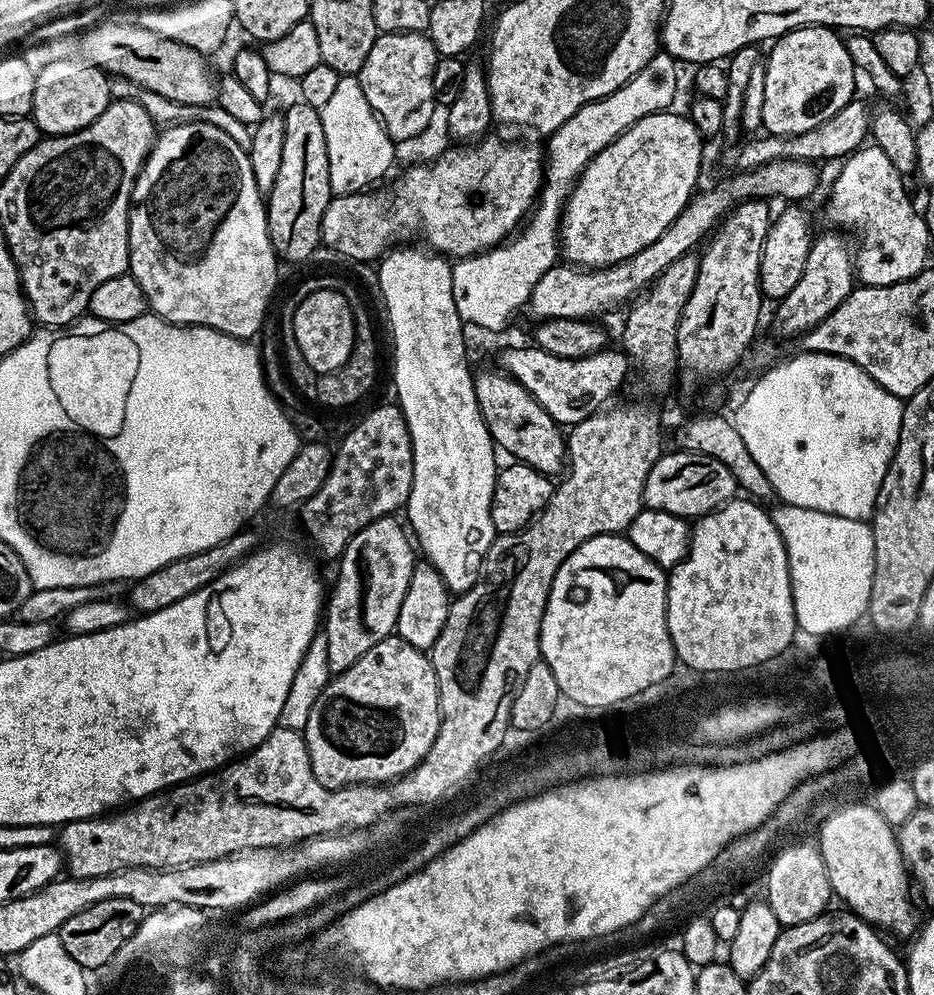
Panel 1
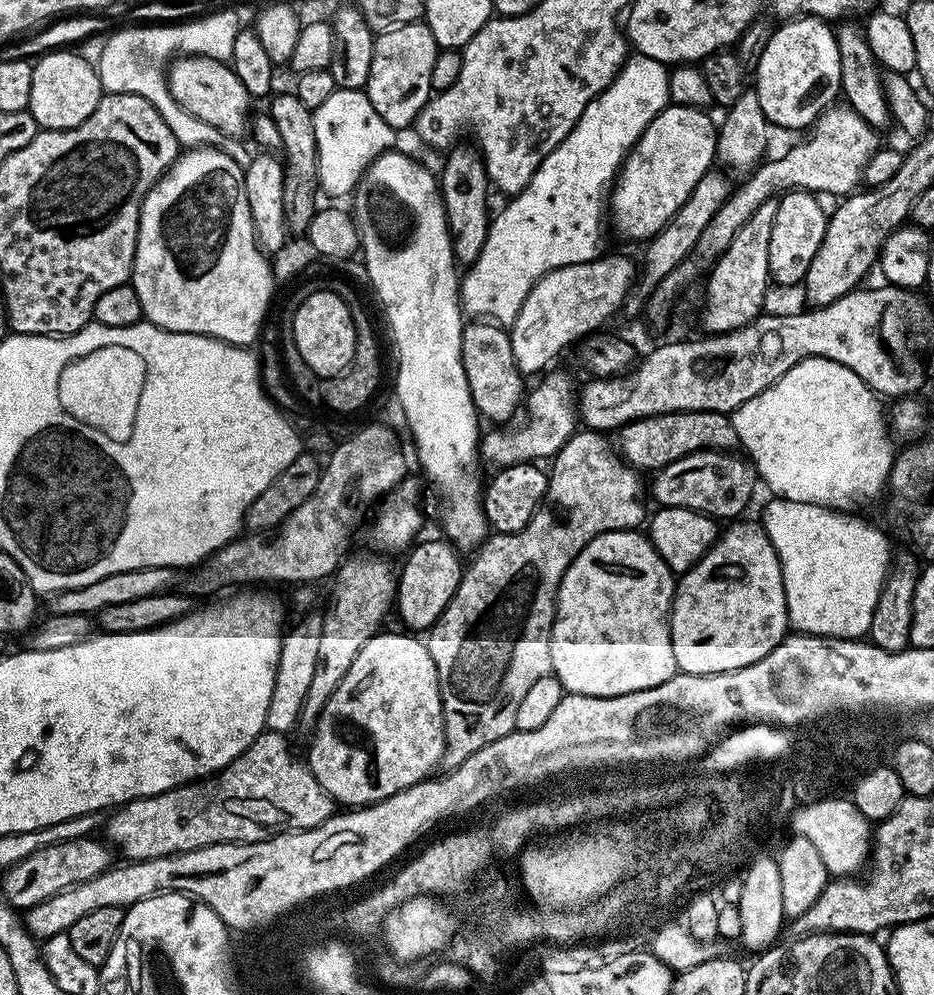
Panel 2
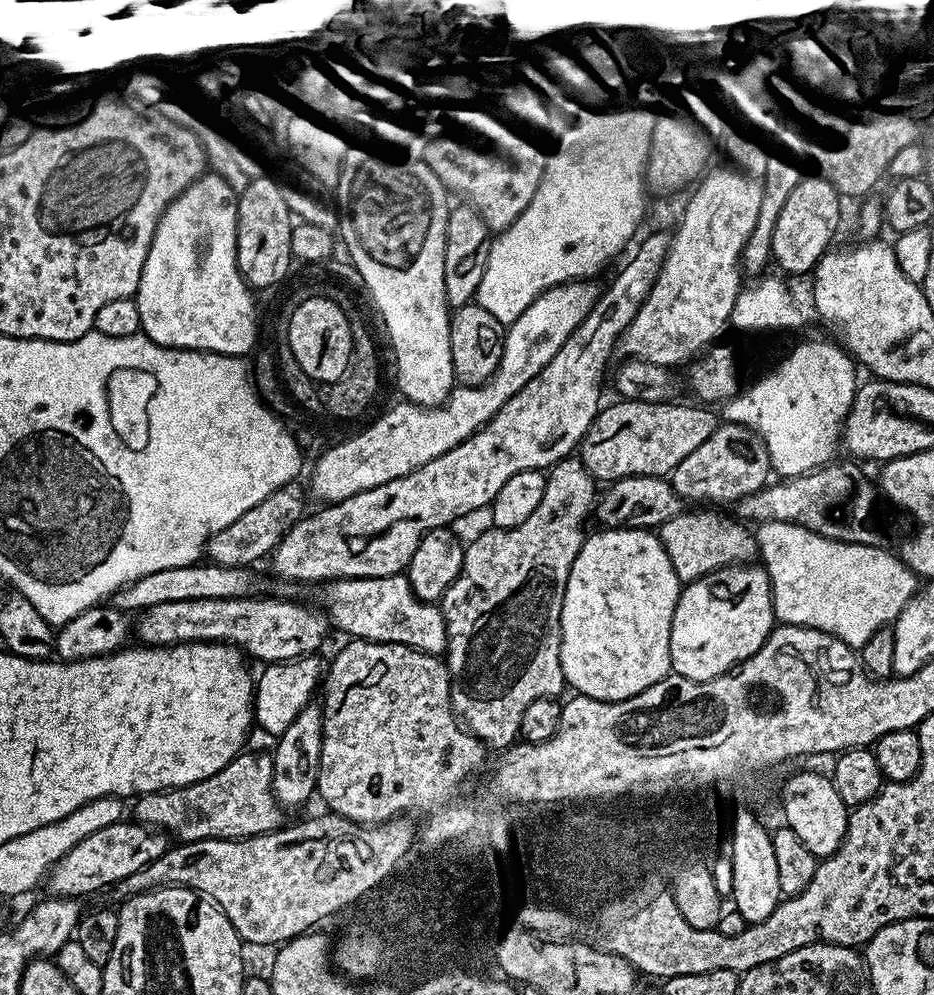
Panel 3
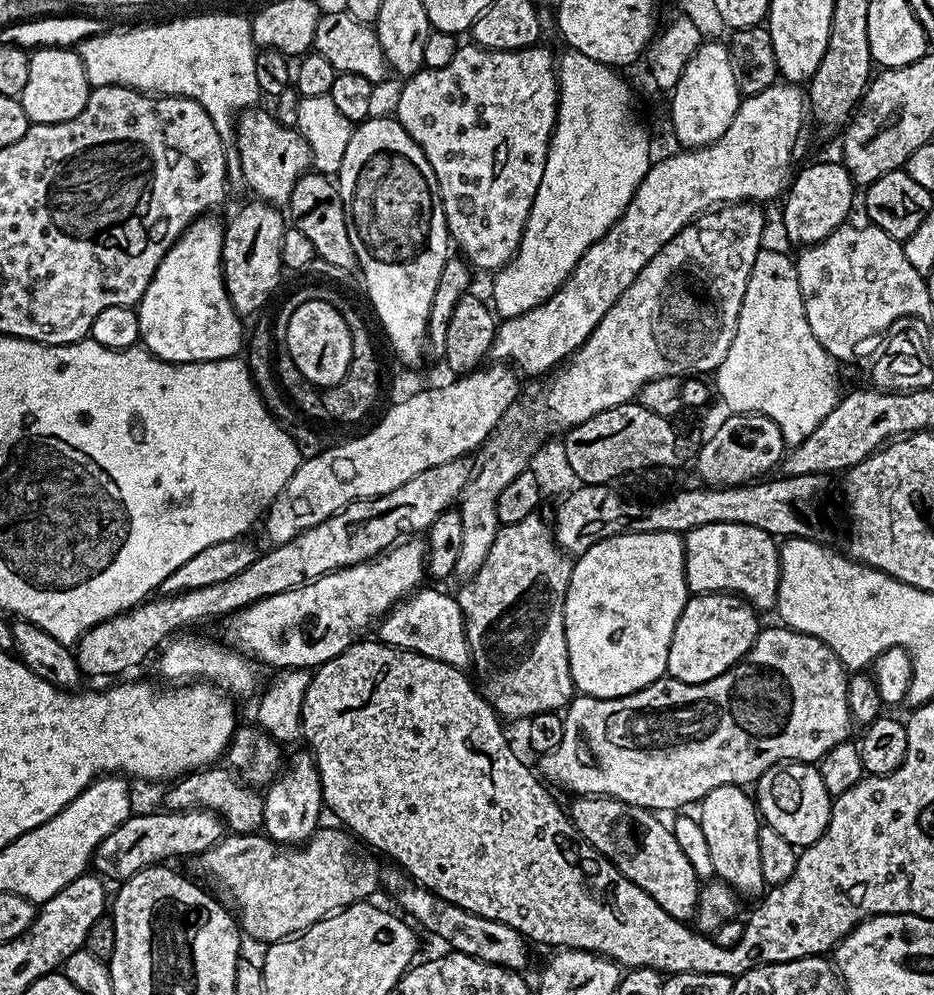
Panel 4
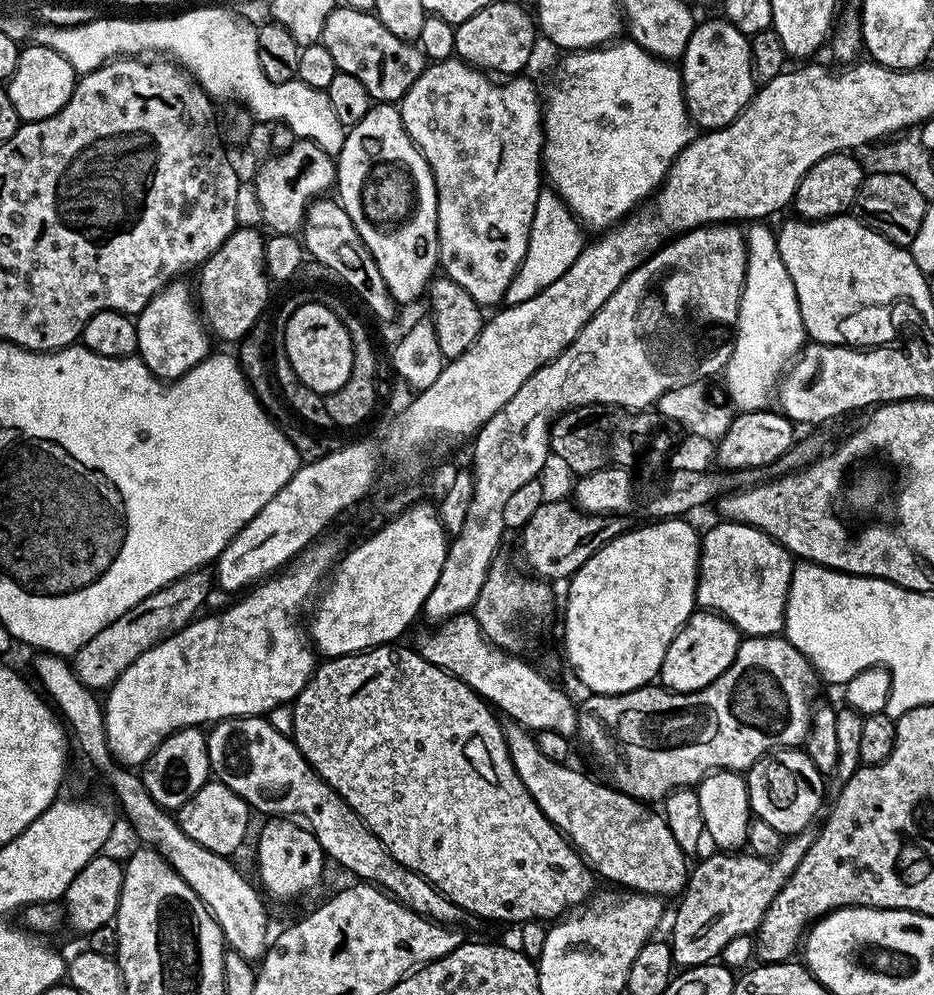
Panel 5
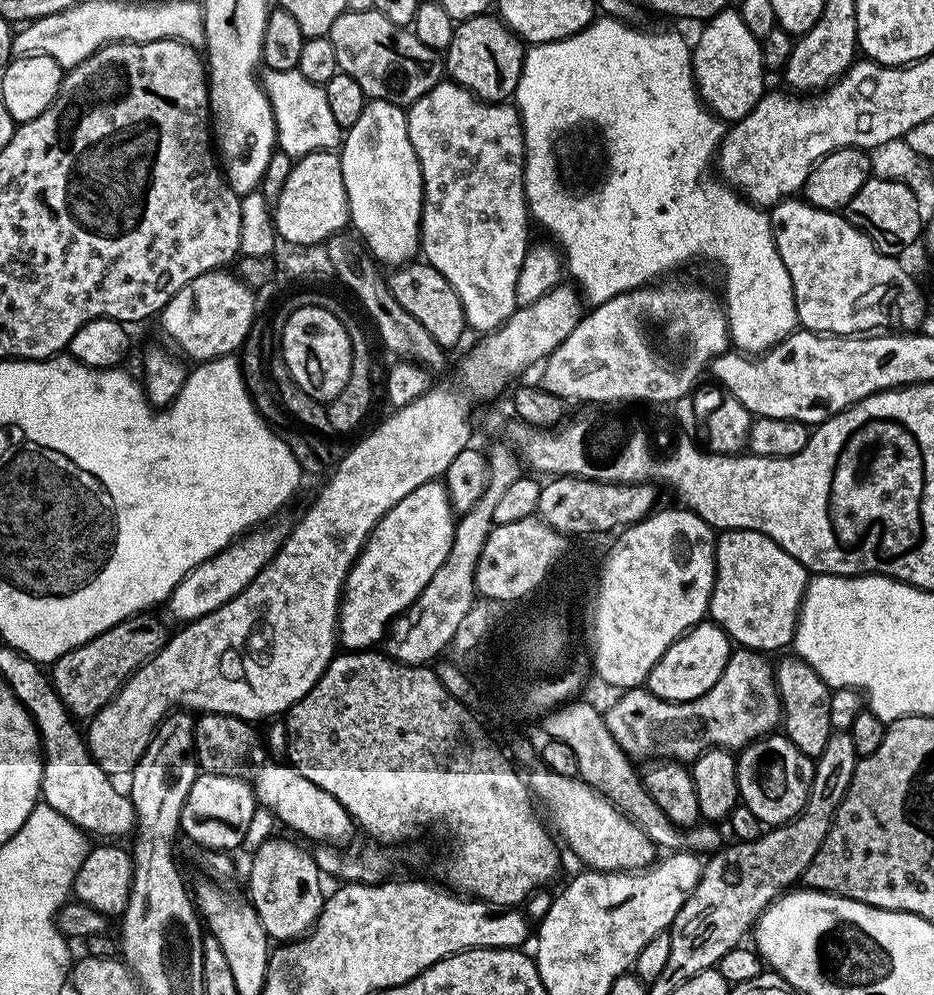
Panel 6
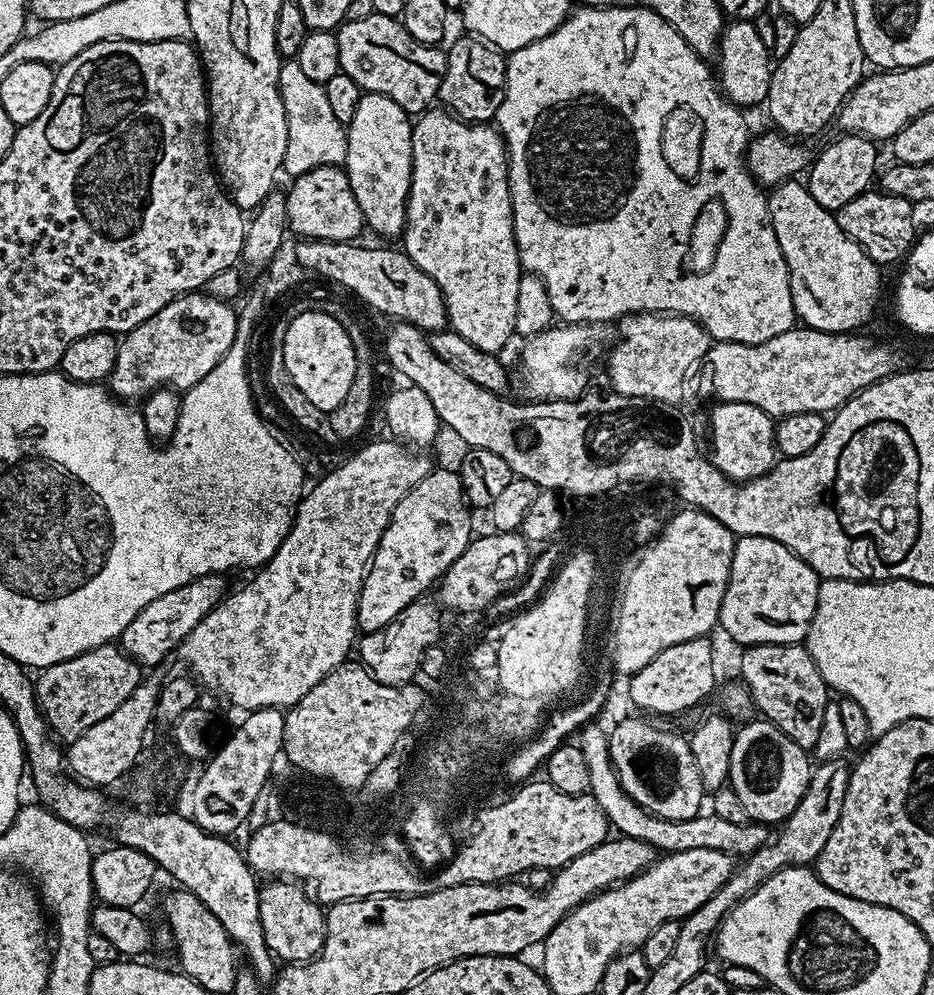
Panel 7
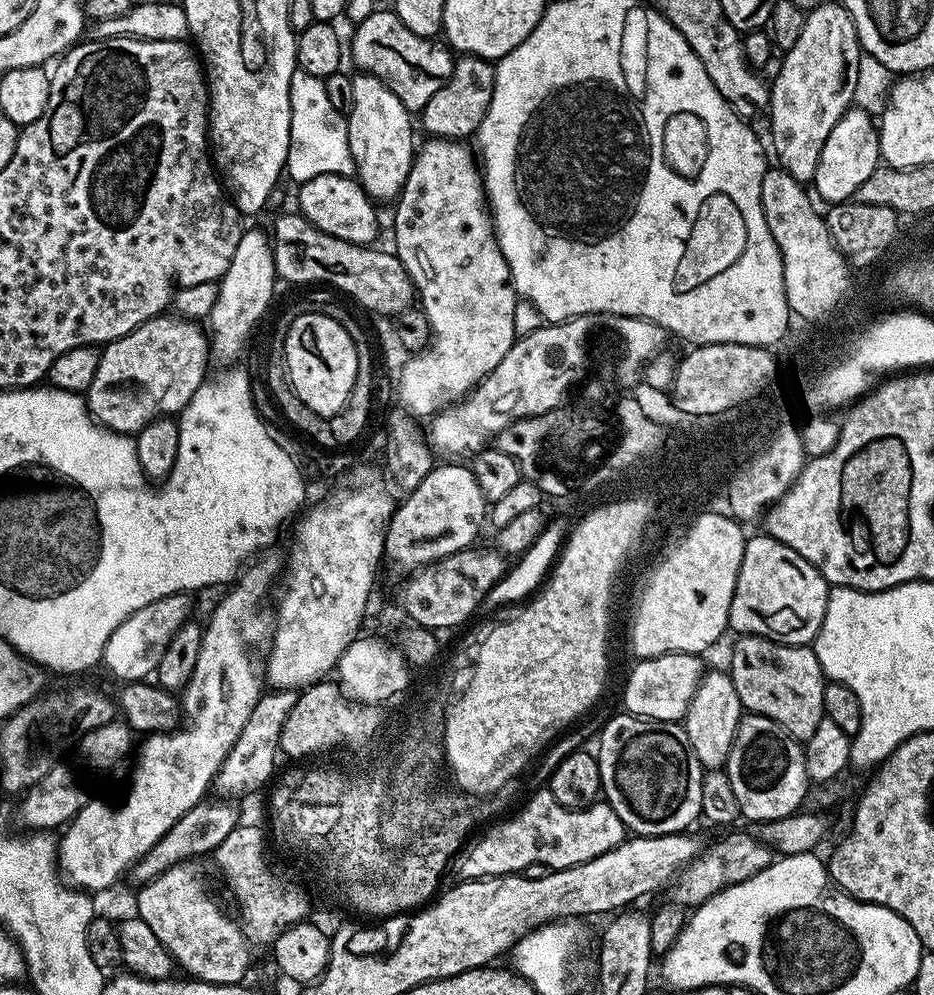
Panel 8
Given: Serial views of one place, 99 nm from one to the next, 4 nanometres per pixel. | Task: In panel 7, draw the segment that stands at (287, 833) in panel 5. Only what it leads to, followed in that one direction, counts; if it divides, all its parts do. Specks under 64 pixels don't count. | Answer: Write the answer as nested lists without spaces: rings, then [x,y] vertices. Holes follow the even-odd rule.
[[[272,878],[267,882],[269,884],[265,883],[260,889],[262,934],[266,938],[266,946],[280,962],[303,964],[306,960],[313,960],[324,945],[325,909],[291,879]]]

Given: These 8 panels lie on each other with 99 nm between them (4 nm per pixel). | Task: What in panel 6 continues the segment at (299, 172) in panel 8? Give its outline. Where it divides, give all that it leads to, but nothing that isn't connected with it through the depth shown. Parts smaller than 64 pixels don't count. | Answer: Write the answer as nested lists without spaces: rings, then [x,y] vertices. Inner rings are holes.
[[[267,69],[263,73],[262,83],[276,119],[276,143],[279,151],[299,158],[311,152],[326,152],[341,147],[342,129],[338,122],[334,122],[334,114],[326,102],[326,94],[321,85],[310,82],[310,78],[302,78],[296,69]]]

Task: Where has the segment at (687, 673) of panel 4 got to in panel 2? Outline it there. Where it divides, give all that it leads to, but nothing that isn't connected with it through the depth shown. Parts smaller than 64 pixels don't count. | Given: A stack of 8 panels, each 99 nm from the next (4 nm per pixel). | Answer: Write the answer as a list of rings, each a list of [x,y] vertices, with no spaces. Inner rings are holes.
[[[729,523],[711,550],[675,581],[670,623],[680,672],[705,676],[745,668],[766,658],[789,635],[778,554],[759,523],[740,523]]]

